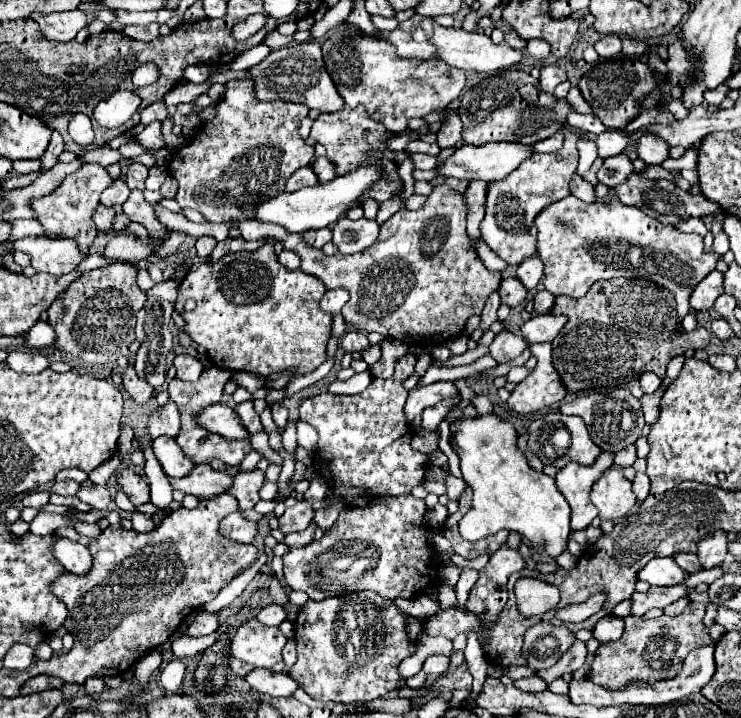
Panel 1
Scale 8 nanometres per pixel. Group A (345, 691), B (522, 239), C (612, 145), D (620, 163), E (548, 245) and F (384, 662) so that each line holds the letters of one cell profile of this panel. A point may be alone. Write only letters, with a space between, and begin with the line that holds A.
A F
B
C
D
E

